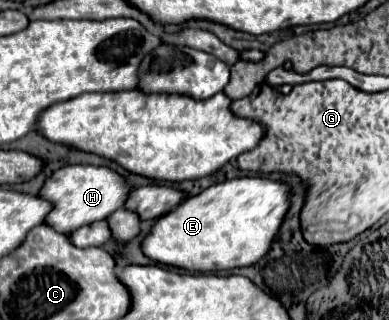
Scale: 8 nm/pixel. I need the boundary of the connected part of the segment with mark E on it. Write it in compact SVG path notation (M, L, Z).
M236 177L214 183L160 217L144 237L142 253L158 265L198 273L248 267L264 257L268 241L276 237L276 227L280 227L290 205L288 199L290 189L284 183L262 177Z

